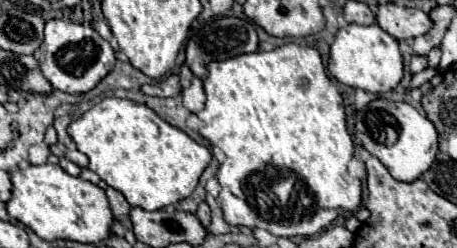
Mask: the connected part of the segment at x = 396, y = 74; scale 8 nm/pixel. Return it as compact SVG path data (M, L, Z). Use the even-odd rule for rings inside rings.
M347 25L339 29L329 59L331 75L349 87L359 87L369 93L387 93L403 79L403 57L395 37L385 33L379 25Z

